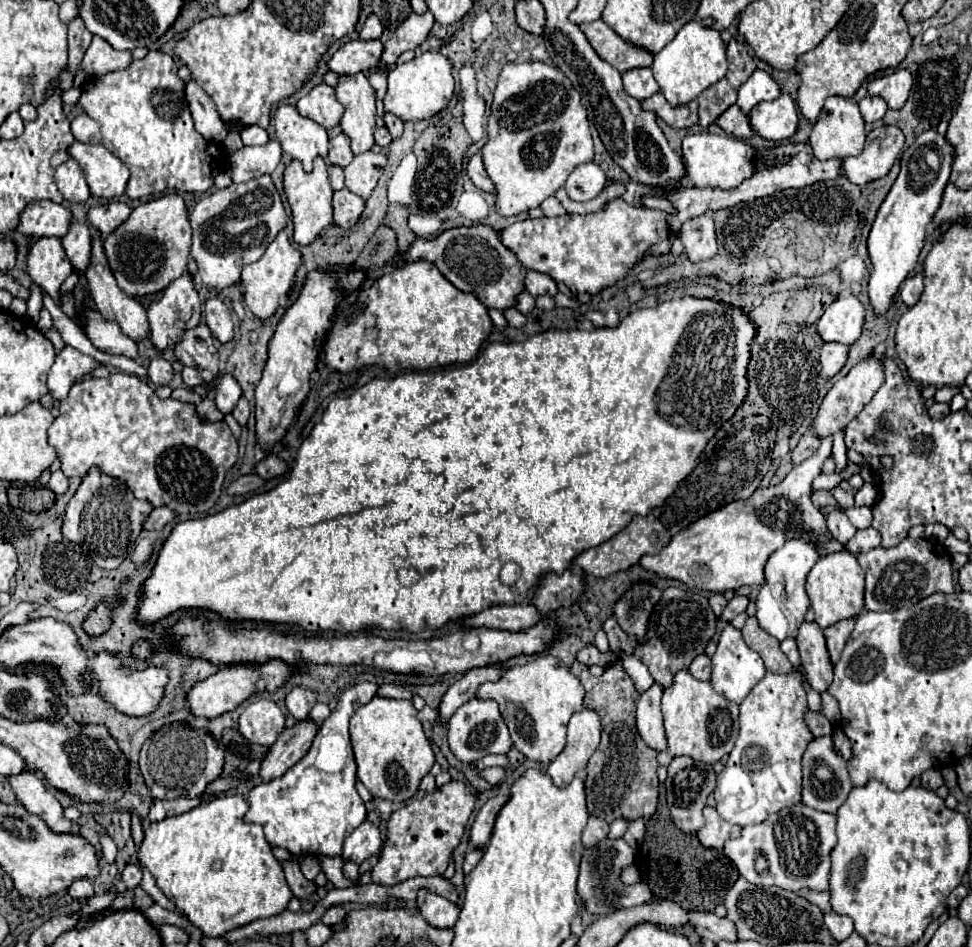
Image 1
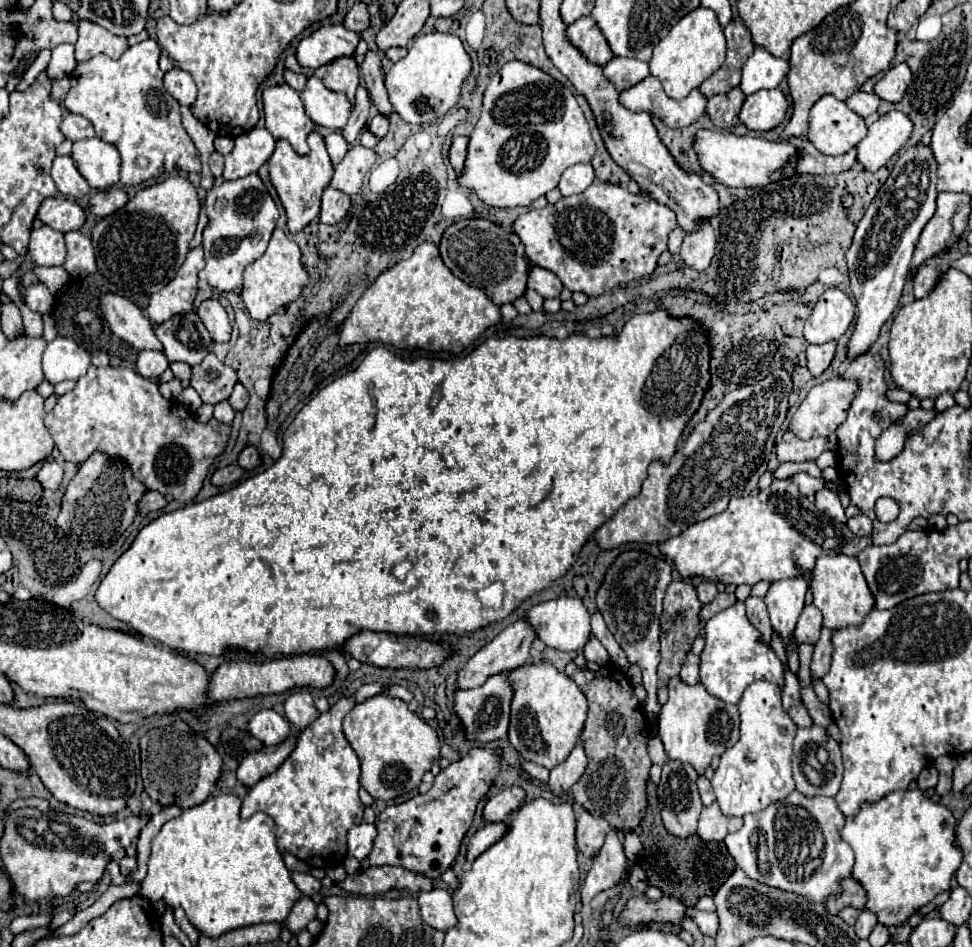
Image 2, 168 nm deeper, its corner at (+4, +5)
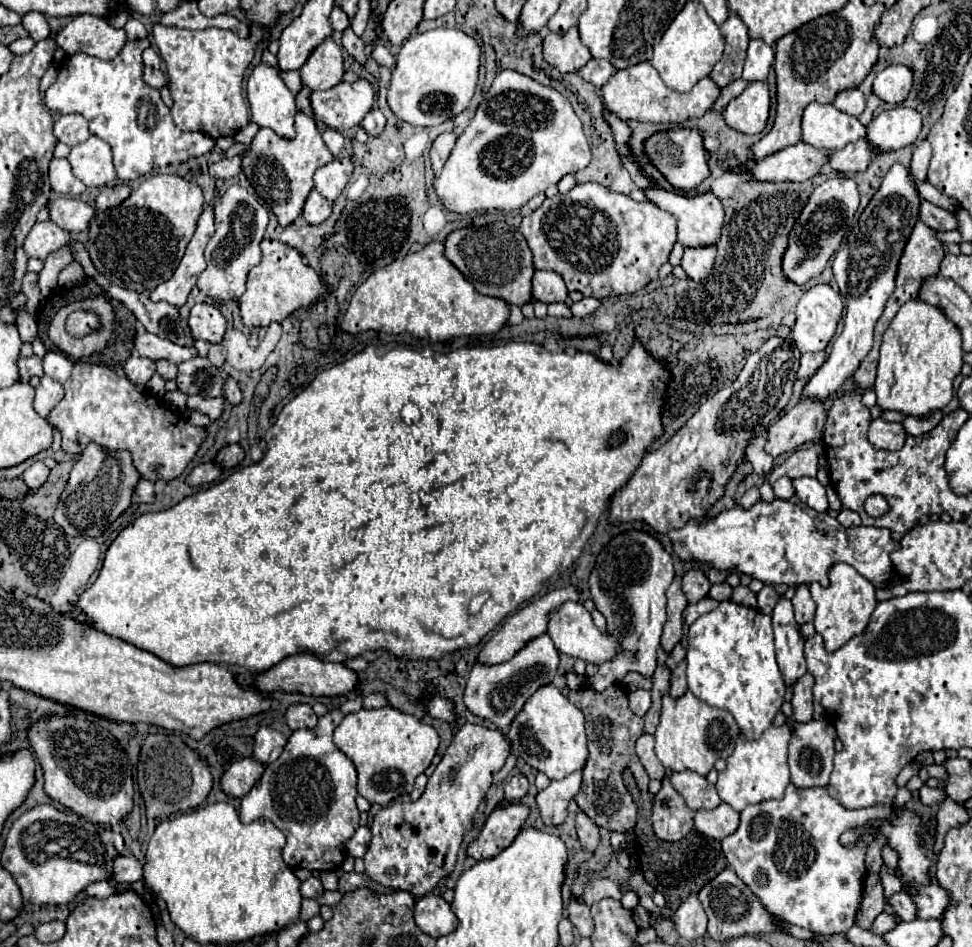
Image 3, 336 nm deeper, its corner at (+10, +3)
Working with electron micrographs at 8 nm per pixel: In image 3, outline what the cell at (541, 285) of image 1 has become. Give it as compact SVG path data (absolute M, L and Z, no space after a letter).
M536 271L532 277L532 297L542 303L564 301L568 297L562 277L554 271Z

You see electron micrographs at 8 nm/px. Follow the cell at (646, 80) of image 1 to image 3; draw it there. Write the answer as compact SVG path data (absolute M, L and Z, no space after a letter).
M590 59L578 73L582 79L586 79L588 83L592 83L596 89L604 87L608 83L608 79L612 77L612 73L616 73L618 69L604 59Z

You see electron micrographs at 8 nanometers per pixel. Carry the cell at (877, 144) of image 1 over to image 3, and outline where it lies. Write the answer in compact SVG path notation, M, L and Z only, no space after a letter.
M894 107L890 111L880 113L866 127L866 141L880 153L896 151L906 145L912 145L920 133L920 127L920 113L908 107Z

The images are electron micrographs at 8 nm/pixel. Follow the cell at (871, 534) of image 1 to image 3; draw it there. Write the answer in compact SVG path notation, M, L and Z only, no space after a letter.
M842 509L840 515L838 515L838 521L840 521L844 527L856 527L856 525L860 525L860 515L854 513L854 511Z

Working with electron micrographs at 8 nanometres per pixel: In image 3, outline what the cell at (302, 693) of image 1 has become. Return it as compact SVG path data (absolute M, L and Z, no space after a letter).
M296 703L296 705L290 705L288 711L286 711L286 723L288 727L294 731L294 729L302 729L302 727L314 727L318 721L316 713L312 711L310 705L306 703Z

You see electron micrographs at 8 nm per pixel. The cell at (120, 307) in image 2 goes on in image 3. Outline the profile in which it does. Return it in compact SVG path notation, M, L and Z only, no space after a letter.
M142 333L138 337L134 337L134 347L140 355L152 359L152 361L160 361L160 359L166 359L166 361L172 361L172 363L182 363L190 357L196 355L196 349L188 349L188 347L180 347L180 345L174 345L172 341L168 339L160 339L152 333Z

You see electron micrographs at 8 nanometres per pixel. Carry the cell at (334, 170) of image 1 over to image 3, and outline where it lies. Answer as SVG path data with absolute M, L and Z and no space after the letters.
M324 129L322 139L324 139L324 143L328 145L328 149L330 149L330 153L332 153L334 157L336 157L336 155L342 151L342 147L344 147L344 137L342 137L338 131L334 131L334 129Z

